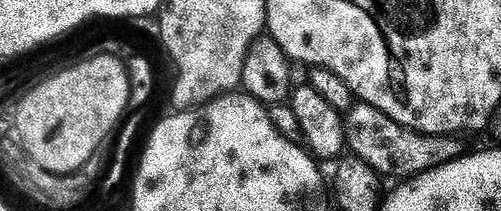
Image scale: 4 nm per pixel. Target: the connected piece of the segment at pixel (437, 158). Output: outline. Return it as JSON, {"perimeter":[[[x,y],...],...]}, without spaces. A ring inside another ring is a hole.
{"perimeter":[[[356,102],[354,106],[351,112],[346,112],[343,121],[347,146],[352,156],[371,166],[380,177],[406,181],[414,175],[460,159],[465,154],[462,138],[454,135],[422,135],[420,131],[410,131],[408,127],[393,121],[373,105]]]}

